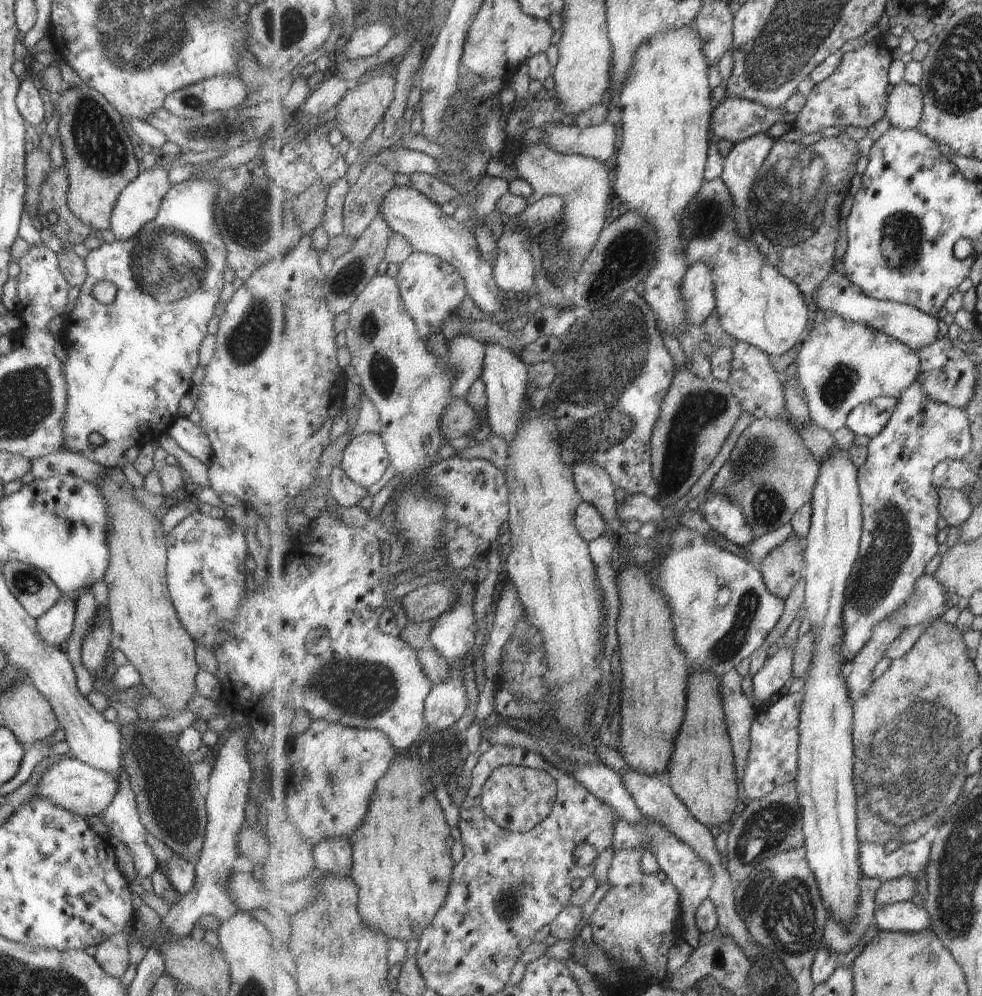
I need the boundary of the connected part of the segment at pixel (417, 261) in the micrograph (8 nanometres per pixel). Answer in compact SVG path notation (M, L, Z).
M414 250L413 254L400 264L396 278L407 310L424 341L431 338L429 334L442 332L446 320L455 315L455 310L463 304L463 300L468 295L462 274L450 262L417 250Z

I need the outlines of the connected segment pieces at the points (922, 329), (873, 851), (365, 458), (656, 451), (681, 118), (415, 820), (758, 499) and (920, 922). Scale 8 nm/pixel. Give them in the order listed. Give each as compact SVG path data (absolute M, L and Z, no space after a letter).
M835 270L823 284L819 284L819 292L815 294L815 300L817 302L813 308L833 312L852 322L863 322L875 330L897 338L899 342L911 346L916 351L935 344L937 336L939 336L939 319L937 317L922 312L918 307L904 303L873 299L855 288L847 276L839 274Z
M924 837L910 843L904 843L891 854L883 850L883 845L860 841L860 863L865 875L881 879L883 883L899 877L915 879L923 868L926 870L926 866L930 861L931 851L932 843L927 842Z
M379 433L355 437L345 450L342 468L355 488L373 491L390 466L386 444Z
M684 367L676 372L652 434L652 493L661 506L669 509L697 484L721 452L735 424L739 424L737 420L743 412L745 408L739 404L728 382L705 382Z
M695 24L683 26L679 30L669 30L657 34L643 46L639 46L635 54L635 66L623 86L621 96L611 105L608 119L611 123L620 123L623 130L622 146L619 149L616 165L614 192L627 206L639 212L645 220L655 224L659 230L659 246L657 246L657 262L651 268L651 276L645 284L644 298L656 314L661 330L679 341L679 334L691 334L694 327L687 320L687 300L683 298L683 284L689 272L685 230L683 230L683 212L699 196L705 184L705 168L709 160L709 146L715 140L712 118L716 103L711 96L709 86L709 66L705 60L703 40L695 28Z
M399 753L387 778L379 782L371 798L371 810L367 812L363 826L355 830L349 839L352 843L353 868L352 879L358 886L359 898L358 911L366 925L374 929L383 930L389 938L409 942L420 937L443 908L449 894L452 878L454 876L454 858L451 838L451 827L445 820L443 808L435 798L435 788L431 786L429 778L423 776L424 766L421 766L421 756L412 756L409 753Z
M781 418L754 419L742 431L728 461L715 475L709 488L713 493L729 496L732 503L739 505L753 534L761 538L790 524L795 513L812 502L814 488L820 475L820 463L791 422Z
M903 901L895 904L879 905L875 913L877 928L881 931L918 933L932 930L932 918L926 908L919 908L911 901Z

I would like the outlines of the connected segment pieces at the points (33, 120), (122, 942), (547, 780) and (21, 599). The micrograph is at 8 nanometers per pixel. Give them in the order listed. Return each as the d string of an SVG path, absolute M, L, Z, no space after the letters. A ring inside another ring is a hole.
M34 78L21 79L14 100L19 114L32 127L43 120L45 106L43 106L43 100L39 96L39 86Z
M124 932L111 935L95 947L94 959L97 964L109 976L119 979L131 963L128 957L128 942Z
M501 766L485 782L482 806L486 814L505 830L526 833L551 814L557 795L558 784L547 772L531 767Z
M7 562L1 568L5 586L30 618L37 619L61 598L41 570L21 562Z

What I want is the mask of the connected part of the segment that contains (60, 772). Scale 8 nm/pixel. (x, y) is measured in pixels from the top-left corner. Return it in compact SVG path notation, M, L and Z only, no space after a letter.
M64 758L50 764L39 778L35 785L35 791L32 796L41 796L49 800L54 807L65 808L71 814L77 814L83 818L92 815L100 815L107 807L107 804L113 800L116 794L117 785L115 780L97 768L79 762L73 758Z

